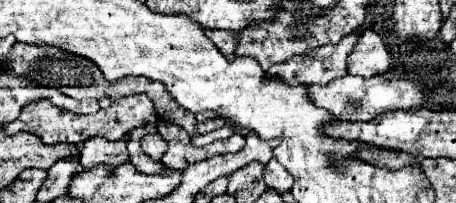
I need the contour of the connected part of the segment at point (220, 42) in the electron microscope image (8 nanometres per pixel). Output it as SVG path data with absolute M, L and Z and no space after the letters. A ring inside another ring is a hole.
M205 31L205 35L215 43L215 47L231 61L235 57L235 47L239 43L239 37L231 31Z

